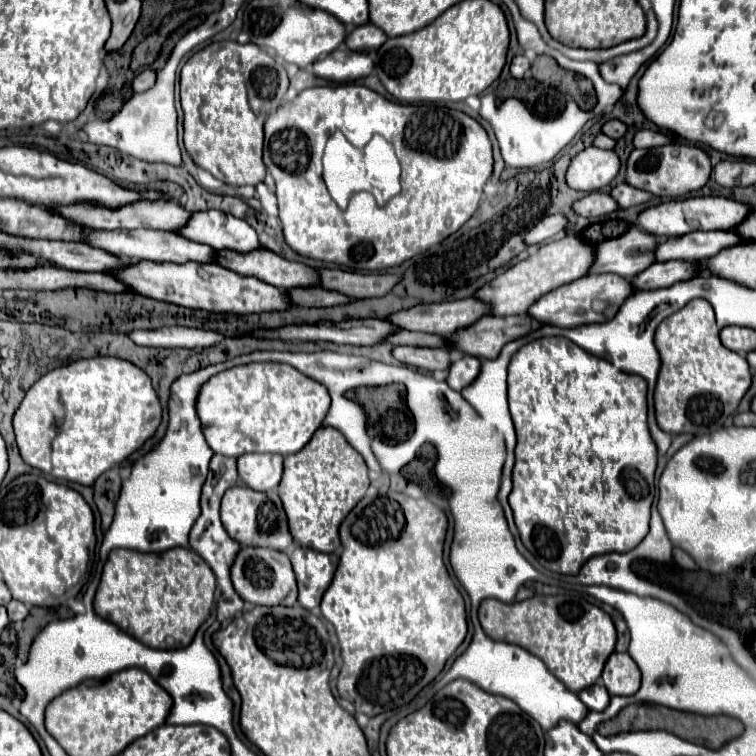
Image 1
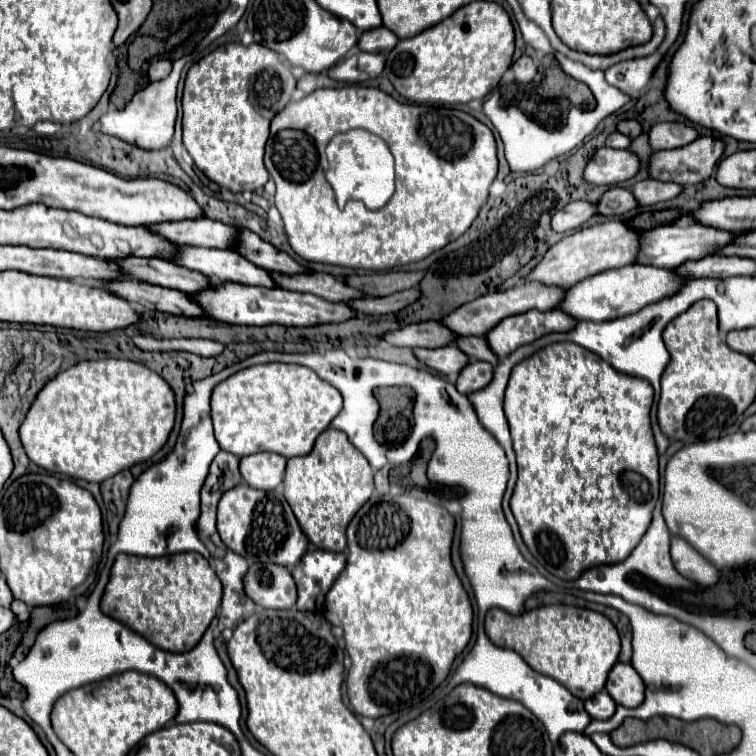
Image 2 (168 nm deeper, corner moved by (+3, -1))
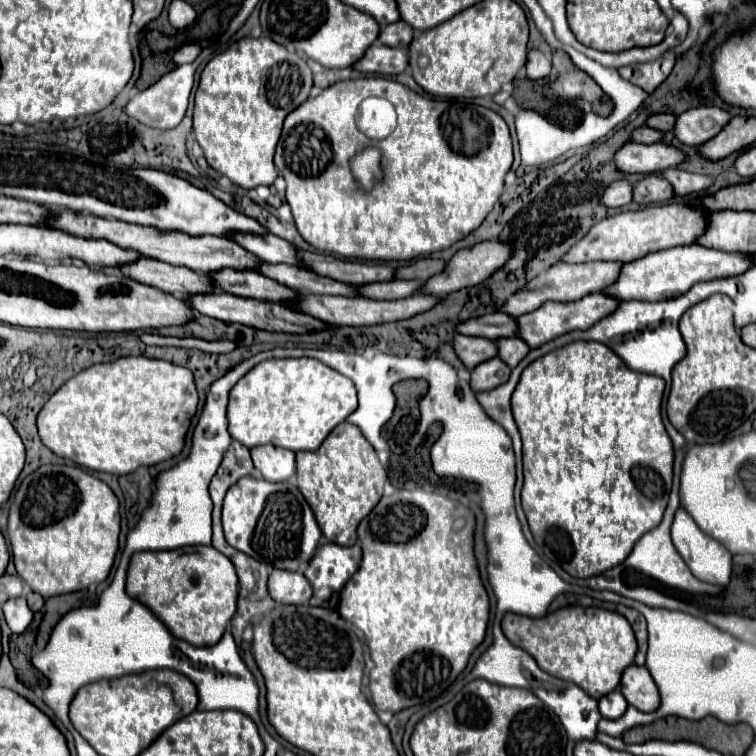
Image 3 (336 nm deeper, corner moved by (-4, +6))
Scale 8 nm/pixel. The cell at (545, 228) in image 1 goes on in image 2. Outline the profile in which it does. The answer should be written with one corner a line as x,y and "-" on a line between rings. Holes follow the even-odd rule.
575,201
575,203
569,203
565,209
561,209
559,213
553,215
551,227
553,227
553,231
559,231
559,233
573,231
573,229
579,229
583,223
587,223
587,219
593,215
597,215
595,203

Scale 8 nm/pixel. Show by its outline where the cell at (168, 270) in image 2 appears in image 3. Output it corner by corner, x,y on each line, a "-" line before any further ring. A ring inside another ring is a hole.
222,270
222,272
210,272
210,276
214,276
214,284
218,284
218,290
242,298
282,302
282,300
294,300
298,294
258,272

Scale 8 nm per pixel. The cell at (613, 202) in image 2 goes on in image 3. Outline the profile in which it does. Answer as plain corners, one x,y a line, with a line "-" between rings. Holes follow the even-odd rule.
646,176
634,184
632,202
636,204
658,204
674,196
672,186
662,176

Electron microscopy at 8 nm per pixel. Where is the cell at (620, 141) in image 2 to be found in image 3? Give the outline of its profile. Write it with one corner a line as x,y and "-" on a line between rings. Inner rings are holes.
640,126
632,132
630,136
634,142
640,142
640,144
654,144
654,142
660,142
662,138
662,132
654,130
654,128
648,128
648,126

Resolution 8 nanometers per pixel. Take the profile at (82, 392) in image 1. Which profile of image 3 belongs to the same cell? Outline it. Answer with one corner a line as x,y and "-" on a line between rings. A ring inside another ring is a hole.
126,356
114,362
94,364
64,382
40,410
38,434
42,444
56,456
88,470
122,476
134,472
138,466
152,466
176,456
184,448
184,436
196,414
196,406
198,394
188,368
144,356

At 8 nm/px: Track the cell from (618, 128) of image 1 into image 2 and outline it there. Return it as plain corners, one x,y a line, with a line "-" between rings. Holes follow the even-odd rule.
621,121
619,123
619,133
623,133
623,135
629,135
631,139
635,139
637,135
641,135
641,131
643,131
643,127
641,127
641,123
639,121

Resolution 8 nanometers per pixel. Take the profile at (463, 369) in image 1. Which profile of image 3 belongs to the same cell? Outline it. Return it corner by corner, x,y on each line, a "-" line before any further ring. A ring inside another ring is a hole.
496,356
490,358
482,364
478,364
478,368
472,370
472,380
470,386
474,392
482,392
482,390
492,390
500,384
504,384
510,376
510,368

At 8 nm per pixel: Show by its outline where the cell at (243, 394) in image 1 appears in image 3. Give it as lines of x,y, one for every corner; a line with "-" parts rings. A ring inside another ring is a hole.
272,358
260,362
254,370
244,374
230,390
228,412
226,412
228,432
234,440
242,442
248,448
260,444
274,444
274,446
290,448
292,452
316,450
324,442
324,438
332,432
332,428
344,422
346,416
356,410
356,406
358,402
356,402
354,384
340,372
332,370
330,366
314,358
284,358
284,360

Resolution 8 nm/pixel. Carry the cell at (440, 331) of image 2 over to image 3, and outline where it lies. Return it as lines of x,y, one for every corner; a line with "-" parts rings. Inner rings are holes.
494,312
494,314
480,316
478,320
466,320
466,322
458,324
456,332
466,334
466,336
482,336
488,340
496,340
502,336
514,336
516,334
516,318

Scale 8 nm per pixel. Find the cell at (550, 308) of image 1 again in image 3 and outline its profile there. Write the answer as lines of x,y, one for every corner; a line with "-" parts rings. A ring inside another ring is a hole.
696,244
690,246
674,246
668,250
652,252
644,256
642,260
632,260
630,264
624,264
616,282
610,284
604,294
626,302
626,300
646,300
646,302
656,302
656,300
670,300
674,296
680,296
682,292
690,290
696,282
706,282
714,278
726,278
726,276
736,276
752,268
754,262
750,254
728,254
728,252
718,252
710,248
702,248

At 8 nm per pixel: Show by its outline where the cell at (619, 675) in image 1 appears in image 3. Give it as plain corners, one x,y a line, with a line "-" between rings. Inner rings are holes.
628,666
622,674
620,682
620,692
628,700
630,706
642,710
642,712
652,712
660,706
660,696
658,688
650,676
650,672
644,666

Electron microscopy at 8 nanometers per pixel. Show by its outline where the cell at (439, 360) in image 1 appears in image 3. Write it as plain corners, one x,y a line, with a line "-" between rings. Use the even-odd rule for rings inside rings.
456,334
452,340
452,348
456,356
462,360
462,364
470,370
480,362
496,356
496,342
488,338
472,338
472,336

